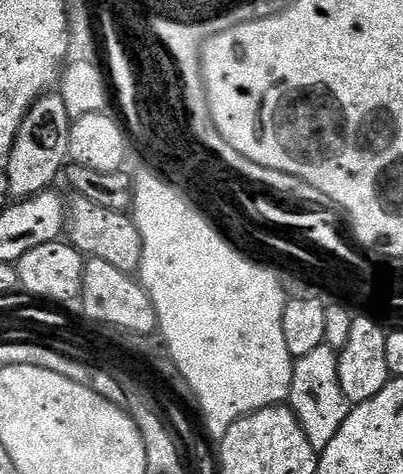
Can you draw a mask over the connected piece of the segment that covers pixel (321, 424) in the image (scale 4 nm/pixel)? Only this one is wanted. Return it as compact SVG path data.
M320 346L294 362L288 402L313 450L324 451L351 410L351 404L339 385L338 352L332 346Z

